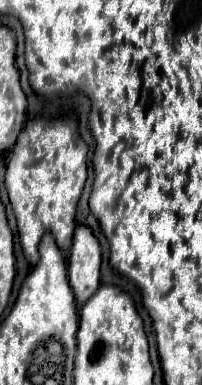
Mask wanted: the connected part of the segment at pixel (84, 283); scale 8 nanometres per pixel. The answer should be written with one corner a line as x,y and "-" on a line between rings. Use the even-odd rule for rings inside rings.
78,226
68,258
68,280
82,306
100,286
100,244
88,226

